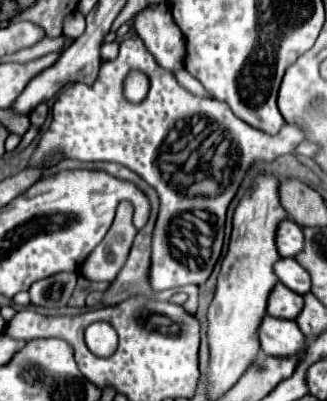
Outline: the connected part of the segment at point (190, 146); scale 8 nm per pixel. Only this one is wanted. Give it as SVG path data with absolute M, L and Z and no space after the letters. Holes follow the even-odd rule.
M139 37L121 41L119 57L115 61L101 63L101 73L93 85L71 84L57 98L51 109L49 131L41 137L41 143L29 165L39 167L49 155L63 153L63 157L79 161L115 161L141 175L161 199L159 219L153 231L153 255L149 271L151 287L157 291L183 285L201 285L209 279L221 255L227 207L241 187L249 167L255 163L273 163L281 155L293 153L293 149L305 141L305 133L295 125L285 125L277 135L267 135L235 117L223 101L185 91L171 71L163 71L163 67L157 65ZM131 71L141 71L149 77L149 93L141 103L131 103L123 95L123 81ZM207 189L211 189L213 195L207 195Z

